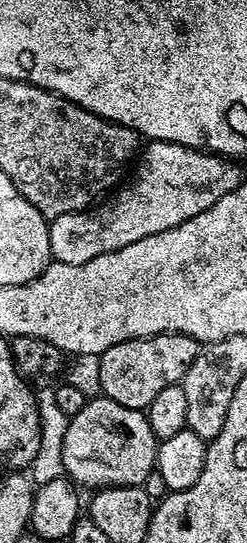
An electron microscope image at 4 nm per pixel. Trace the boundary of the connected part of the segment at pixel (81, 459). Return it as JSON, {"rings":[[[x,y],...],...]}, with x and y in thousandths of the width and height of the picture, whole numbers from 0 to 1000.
{"rings":[[[413,727],[364,733],[344,750],[279,773],[255,816],[267,877],[356,901],[575,895],[599,871],[623,864],[640,814],[575,755],[498,750]]]}

